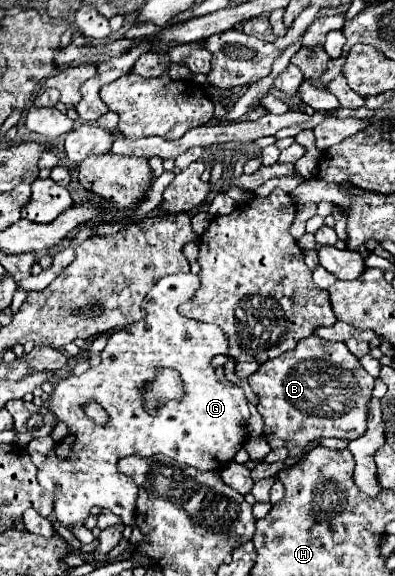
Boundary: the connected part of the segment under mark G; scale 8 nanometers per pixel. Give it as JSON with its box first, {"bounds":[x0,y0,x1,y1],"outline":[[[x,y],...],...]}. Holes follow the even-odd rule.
{"bounds":[37,273,249,529],"outline":[[[177,273],[157,281],[157,285],[153,285],[153,289],[145,295],[143,309],[147,315],[143,317],[143,321],[135,321],[127,329],[111,333],[105,349],[101,351],[101,363],[97,367],[91,367],[79,377],[71,375],[55,385],[55,391],[51,393],[49,409],[57,415],[59,421],[69,425],[69,435],[61,439],[47,453],[49,461],[39,467],[37,479],[41,481],[45,489],[55,493],[55,519],[67,529],[71,529],[75,523],[85,523],[85,519],[89,517],[95,505],[111,509],[115,515],[123,519],[125,525],[135,523],[137,489],[131,479],[125,479],[125,475],[117,471],[117,461],[121,457],[127,457],[131,453],[137,453],[137,455],[163,453],[179,463],[185,463],[203,471],[207,469],[215,471],[215,469],[223,469],[235,455],[235,447],[247,439],[245,423],[249,417],[249,407],[247,407],[245,393],[237,385],[231,389],[223,387],[215,379],[215,369],[211,367],[213,355],[227,353],[227,339],[221,327],[183,317],[177,311],[177,305],[185,303],[195,293],[197,287],[199,287],[199,277],[193,273]],[[157,367],[173,367],[181,373],[185,383],[185,397],[181,401],[169,401],[161,405],[155,415],[149,415],[143,409],[141,389],[149,379],[153,379]],[[91,399],[101,403],[101,407],[109,413],[107,425],[95,425],[91,419],[85,417],[83,405]]]}

